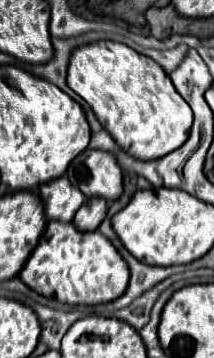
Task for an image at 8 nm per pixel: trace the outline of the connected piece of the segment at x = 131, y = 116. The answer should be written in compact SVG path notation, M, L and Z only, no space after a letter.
M97 41L73 51L67 85L85 99L115 143L135 159L159 159L181 147L191 131L191 107L177 95L169 75L153 59L115 41Z

